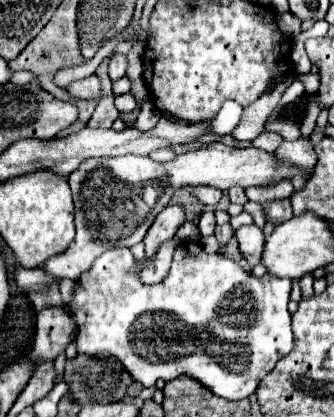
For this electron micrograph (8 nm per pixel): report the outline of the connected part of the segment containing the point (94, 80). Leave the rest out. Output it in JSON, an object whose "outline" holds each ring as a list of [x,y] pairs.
{"outline":[[[92,74],[88,78],[68,84],[66,92],[78,100],[100,100],[102,98],[102,82],[96,74]]]}

